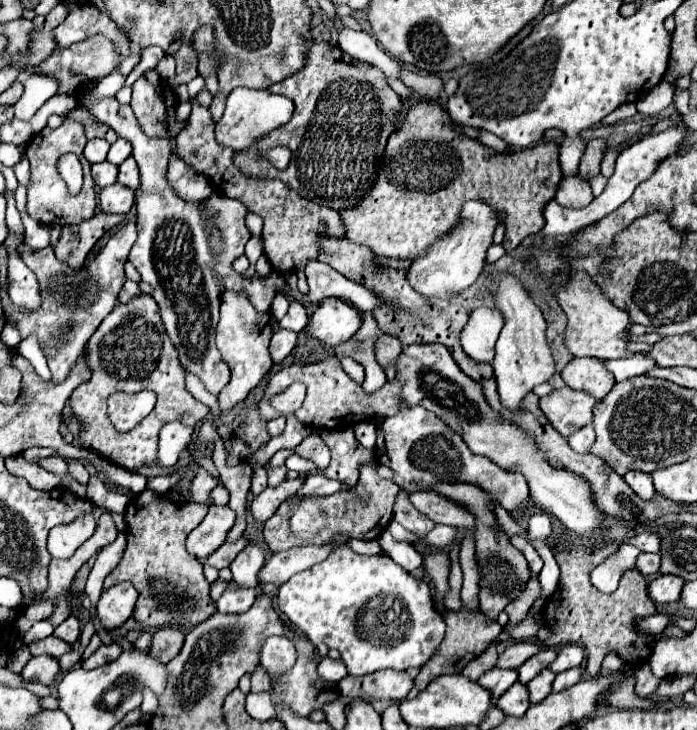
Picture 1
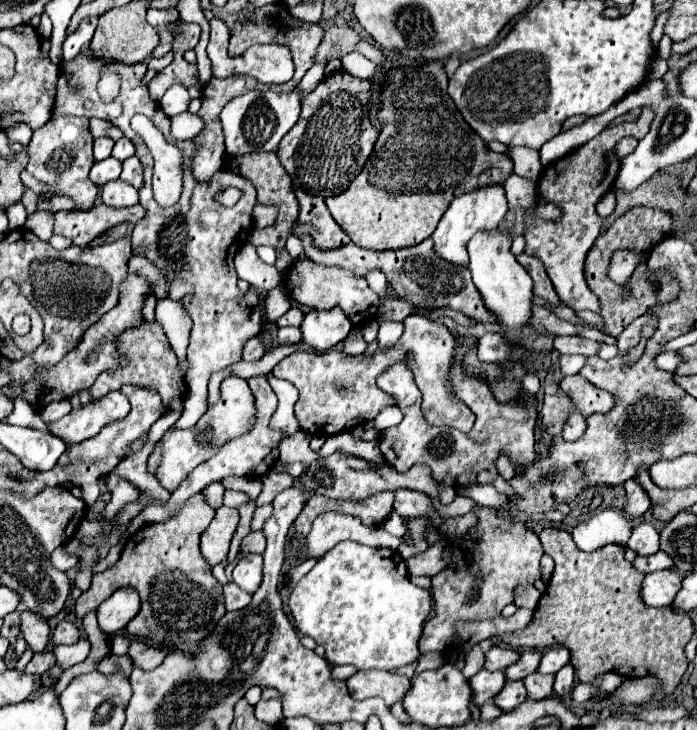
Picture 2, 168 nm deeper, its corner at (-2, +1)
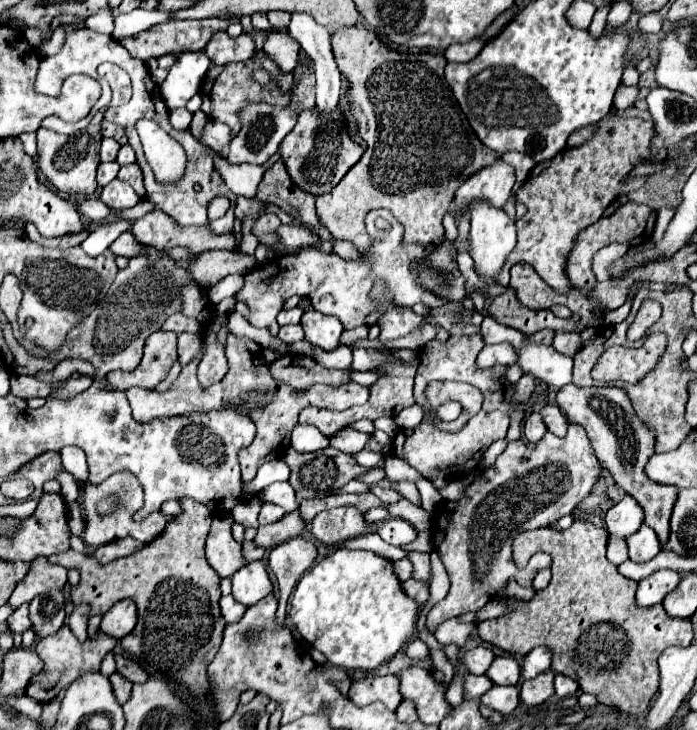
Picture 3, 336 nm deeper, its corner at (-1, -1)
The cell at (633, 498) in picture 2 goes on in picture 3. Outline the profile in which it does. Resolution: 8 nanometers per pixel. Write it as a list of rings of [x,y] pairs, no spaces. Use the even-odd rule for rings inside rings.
[[[624,496],[616,506],[612,506],[604,518],[610,536],[616,538],[632,536],[642,526],[642,520],[644,520],[644,512],[630,496]]]

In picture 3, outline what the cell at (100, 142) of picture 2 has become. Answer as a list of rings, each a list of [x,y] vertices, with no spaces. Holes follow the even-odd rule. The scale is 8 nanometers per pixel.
[[[104,138],[104,140],[102,140],[102,148],[100,148],[100,160],[102,160],[102,162],[116,160],[118,150],[120,150],[120,144],[118,144],[114,138]]]

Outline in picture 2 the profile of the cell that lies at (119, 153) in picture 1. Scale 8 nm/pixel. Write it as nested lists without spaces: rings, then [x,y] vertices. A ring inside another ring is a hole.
[[[125,136],[121,138],[121,140],[117,140],[115,142],[115,146],[113,146],[113,152],[111,152],[111,156],[113,158],[117,158],[117,160],[127,160],[127,158],[131,158],[135,154],[135,148],[133,148],[133,144],[131,144],[131,140],[127,140]]]

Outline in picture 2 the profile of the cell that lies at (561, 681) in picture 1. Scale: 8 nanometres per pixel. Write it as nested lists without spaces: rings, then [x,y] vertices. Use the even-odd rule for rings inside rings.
[[[571,664],[563,666],[557,674],[555,674],[555,694],[557,696],[565,696],[573,690],[573,680],[575,680],[575,668]]]

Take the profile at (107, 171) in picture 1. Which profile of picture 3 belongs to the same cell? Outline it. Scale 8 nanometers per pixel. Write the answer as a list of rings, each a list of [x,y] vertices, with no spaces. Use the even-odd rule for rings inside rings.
[[[108,162],[108,164],[100,164],[98,166],[98,186],[106,186],[108,182],[112,182],[118,174],[120,166],[118,162]]]

